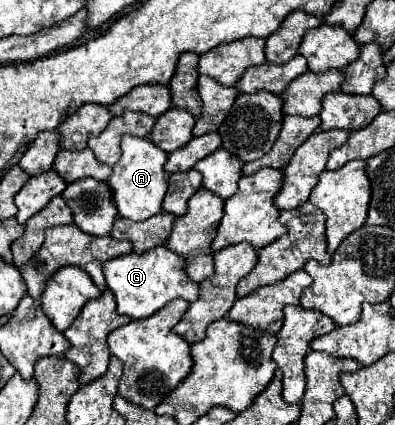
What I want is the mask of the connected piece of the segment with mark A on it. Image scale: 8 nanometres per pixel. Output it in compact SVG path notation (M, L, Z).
M131 134L123 136L121 150L121 160L113 166L113 174L109 178L119 216L129 220L147 220L163 210L161 204L167 192L167 172L163 166L167 162L167 152L157 148L149 138L135 138Z

